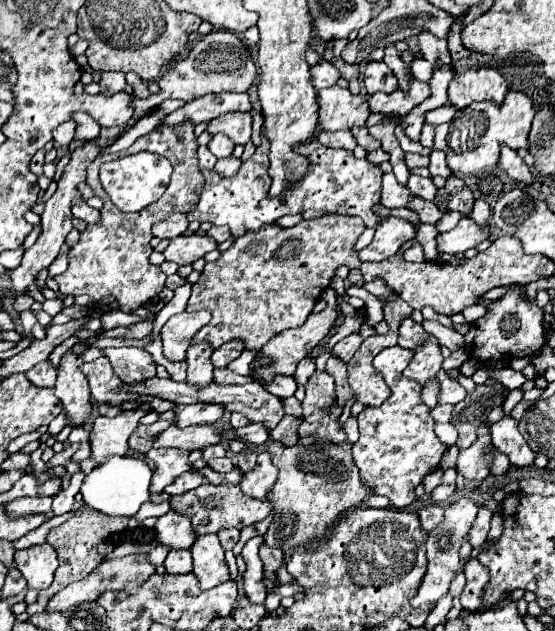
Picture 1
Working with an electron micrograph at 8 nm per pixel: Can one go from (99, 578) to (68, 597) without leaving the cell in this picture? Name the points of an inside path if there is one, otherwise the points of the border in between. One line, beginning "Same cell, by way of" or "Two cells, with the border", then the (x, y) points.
Same cell, by way of (83, 591)

